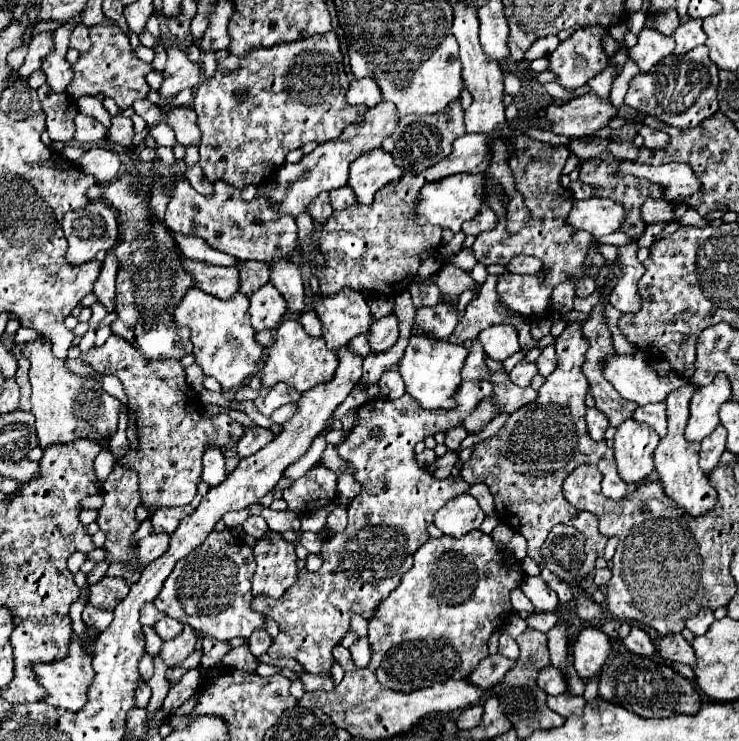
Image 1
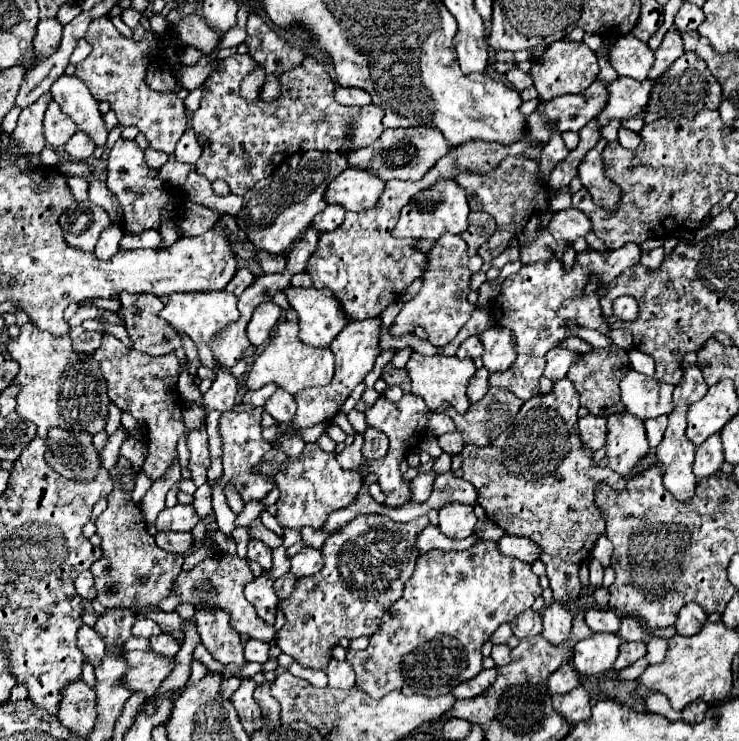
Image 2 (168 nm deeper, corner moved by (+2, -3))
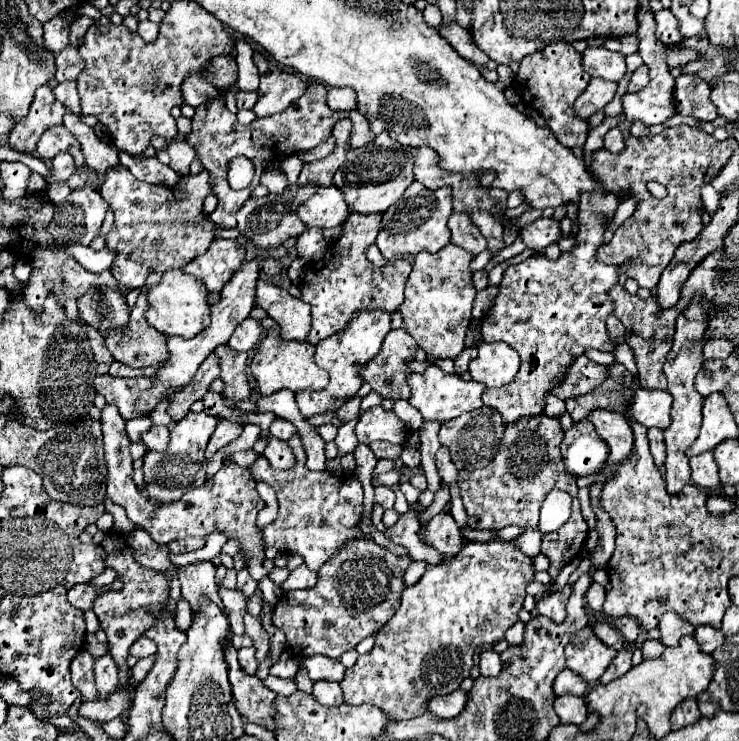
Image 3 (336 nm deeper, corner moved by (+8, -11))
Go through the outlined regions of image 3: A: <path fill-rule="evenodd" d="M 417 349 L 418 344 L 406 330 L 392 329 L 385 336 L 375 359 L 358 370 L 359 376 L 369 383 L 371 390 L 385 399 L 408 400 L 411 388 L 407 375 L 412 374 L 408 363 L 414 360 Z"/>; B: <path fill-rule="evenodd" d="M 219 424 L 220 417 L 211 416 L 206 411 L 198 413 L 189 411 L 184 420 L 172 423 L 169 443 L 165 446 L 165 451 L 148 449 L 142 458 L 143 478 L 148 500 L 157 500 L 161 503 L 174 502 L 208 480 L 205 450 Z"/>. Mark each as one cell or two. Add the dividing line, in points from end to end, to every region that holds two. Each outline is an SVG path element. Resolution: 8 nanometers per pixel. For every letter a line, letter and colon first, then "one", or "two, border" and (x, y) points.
A: one
B: one

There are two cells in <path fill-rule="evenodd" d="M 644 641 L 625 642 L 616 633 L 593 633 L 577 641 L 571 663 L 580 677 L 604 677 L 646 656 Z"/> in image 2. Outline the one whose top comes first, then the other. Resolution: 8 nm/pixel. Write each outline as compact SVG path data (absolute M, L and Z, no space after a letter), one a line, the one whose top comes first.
M593 633L574 645L571 663L582 678L609 676L620 644L622 640L616 633Z
M622 641L619 647L619 655L612 666L612 672L631 666L635 661L646 656L646 652L646 643L644 641Z

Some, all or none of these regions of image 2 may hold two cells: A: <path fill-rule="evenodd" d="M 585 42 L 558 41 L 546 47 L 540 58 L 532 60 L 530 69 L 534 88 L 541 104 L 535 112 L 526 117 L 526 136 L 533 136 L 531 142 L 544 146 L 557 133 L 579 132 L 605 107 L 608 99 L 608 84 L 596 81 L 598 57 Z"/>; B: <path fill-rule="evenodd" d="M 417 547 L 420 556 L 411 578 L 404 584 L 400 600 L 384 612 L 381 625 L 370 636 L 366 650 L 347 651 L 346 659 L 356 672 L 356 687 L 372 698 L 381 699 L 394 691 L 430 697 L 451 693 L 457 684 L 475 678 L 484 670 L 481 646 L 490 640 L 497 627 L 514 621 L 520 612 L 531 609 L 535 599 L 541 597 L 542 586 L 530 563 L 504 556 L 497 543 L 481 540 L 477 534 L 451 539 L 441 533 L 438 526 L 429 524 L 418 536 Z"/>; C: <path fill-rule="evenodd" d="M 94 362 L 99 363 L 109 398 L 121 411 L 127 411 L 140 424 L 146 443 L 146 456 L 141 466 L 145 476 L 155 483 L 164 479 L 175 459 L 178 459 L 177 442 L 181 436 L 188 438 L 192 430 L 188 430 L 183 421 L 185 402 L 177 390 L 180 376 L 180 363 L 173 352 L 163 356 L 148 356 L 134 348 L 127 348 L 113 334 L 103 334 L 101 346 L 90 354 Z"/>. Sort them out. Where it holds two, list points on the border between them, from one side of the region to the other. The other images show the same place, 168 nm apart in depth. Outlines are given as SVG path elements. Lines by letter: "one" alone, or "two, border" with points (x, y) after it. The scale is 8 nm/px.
A: two, border (595, 80), (581, 93), (558, 95), (553, 99), (542, 101)
B: two, border (480, 539), (470, 547), (462, 550), (445, 550), (434, 547), (420, 551)
C: one

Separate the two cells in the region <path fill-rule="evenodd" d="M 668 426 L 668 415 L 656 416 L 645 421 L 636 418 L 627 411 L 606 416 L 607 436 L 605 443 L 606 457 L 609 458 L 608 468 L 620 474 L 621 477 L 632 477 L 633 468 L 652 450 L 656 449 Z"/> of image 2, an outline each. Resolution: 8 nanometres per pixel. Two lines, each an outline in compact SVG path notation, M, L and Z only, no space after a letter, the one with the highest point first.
M623 411L606 416L606 427L608 468L625 479L632 477L633 468L652 452L644 421Z
M668 415L656 416L644 421L646 436L650 445L650 449L656 449L668 426Z

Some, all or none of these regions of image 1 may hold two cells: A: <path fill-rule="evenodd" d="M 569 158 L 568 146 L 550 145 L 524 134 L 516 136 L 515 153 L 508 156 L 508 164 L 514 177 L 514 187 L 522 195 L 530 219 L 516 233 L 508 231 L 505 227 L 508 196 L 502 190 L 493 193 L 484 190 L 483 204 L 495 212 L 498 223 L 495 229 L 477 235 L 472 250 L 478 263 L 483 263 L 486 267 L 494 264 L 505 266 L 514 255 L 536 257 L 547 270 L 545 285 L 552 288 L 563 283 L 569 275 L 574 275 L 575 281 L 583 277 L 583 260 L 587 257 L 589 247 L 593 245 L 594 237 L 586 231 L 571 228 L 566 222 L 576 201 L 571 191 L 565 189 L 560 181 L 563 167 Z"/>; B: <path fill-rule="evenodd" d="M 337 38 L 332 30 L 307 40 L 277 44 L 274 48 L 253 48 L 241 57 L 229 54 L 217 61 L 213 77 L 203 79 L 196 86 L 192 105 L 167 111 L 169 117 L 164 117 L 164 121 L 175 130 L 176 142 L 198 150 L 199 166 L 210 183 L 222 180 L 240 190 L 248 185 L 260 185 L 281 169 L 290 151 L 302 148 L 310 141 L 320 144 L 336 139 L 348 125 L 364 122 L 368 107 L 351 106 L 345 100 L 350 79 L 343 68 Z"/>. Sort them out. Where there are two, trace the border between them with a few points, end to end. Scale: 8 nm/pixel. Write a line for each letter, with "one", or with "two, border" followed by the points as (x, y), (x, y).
A: one
B: two, border (191, 105), (196, 114), (197, 126), (201, 133), (201, 144), (196, 148)

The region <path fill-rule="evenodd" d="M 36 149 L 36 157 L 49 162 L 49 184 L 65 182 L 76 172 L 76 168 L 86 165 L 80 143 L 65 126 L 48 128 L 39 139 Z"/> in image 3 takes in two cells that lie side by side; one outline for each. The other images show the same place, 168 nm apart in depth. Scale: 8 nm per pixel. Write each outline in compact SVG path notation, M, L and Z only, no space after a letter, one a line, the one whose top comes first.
M65 126L48 128L39 139L36 149L36 157L46 162L53 160L59 153L67 152L75 161L76 168L86 165L80 143Z
M67 152L59 153L53 160L49 161L50 175L48 183L65 182L73 173L76 172L75 161Z

